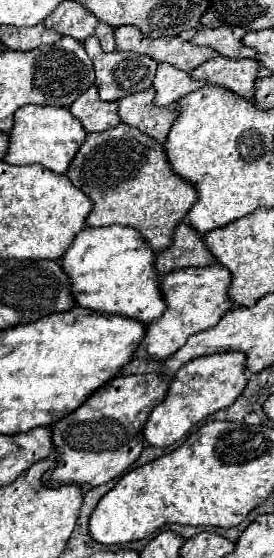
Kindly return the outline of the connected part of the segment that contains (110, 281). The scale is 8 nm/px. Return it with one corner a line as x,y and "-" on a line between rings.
122,225
100,229
86,227
76,235
62,259
62,267
72,279
72,291
78,305
96,313
118,313
132,317
146,325
162,317
166,301
160,291
160,277
156,269
152,269
156,255
136,229

